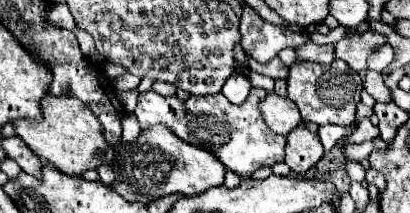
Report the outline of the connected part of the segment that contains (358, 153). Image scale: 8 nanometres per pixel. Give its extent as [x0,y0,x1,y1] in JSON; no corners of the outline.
[344,138,388,162]

